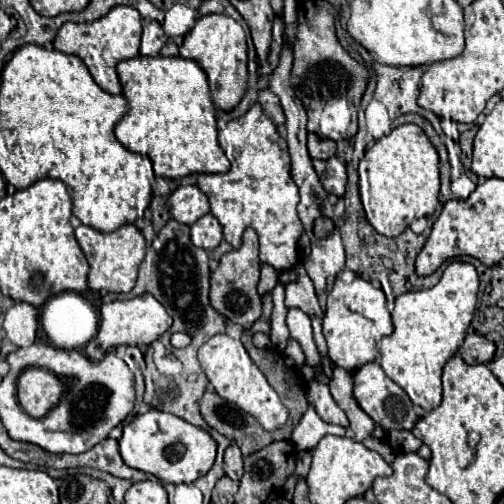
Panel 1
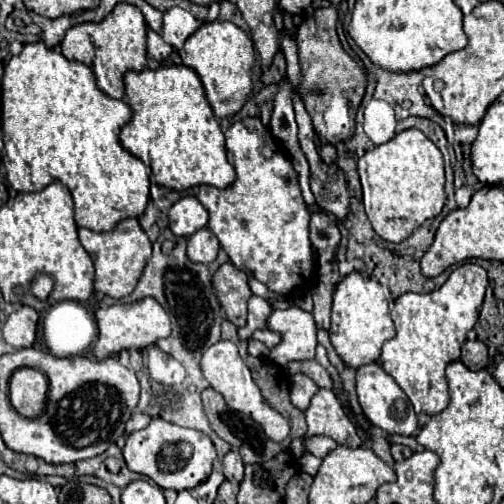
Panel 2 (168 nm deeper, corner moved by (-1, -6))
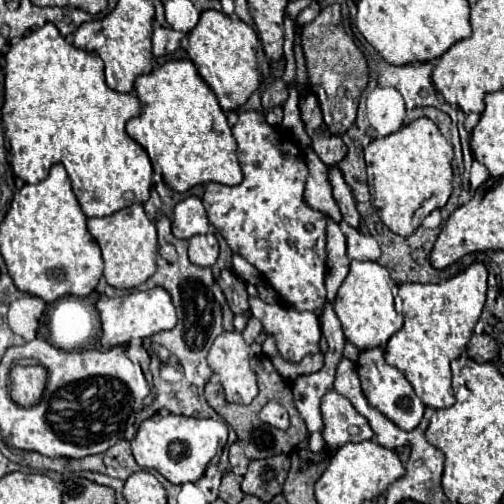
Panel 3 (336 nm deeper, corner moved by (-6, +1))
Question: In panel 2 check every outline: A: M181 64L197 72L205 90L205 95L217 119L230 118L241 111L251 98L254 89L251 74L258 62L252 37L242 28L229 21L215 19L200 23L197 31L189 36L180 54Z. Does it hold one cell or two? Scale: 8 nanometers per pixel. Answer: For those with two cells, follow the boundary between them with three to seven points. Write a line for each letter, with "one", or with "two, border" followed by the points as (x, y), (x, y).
A: one

